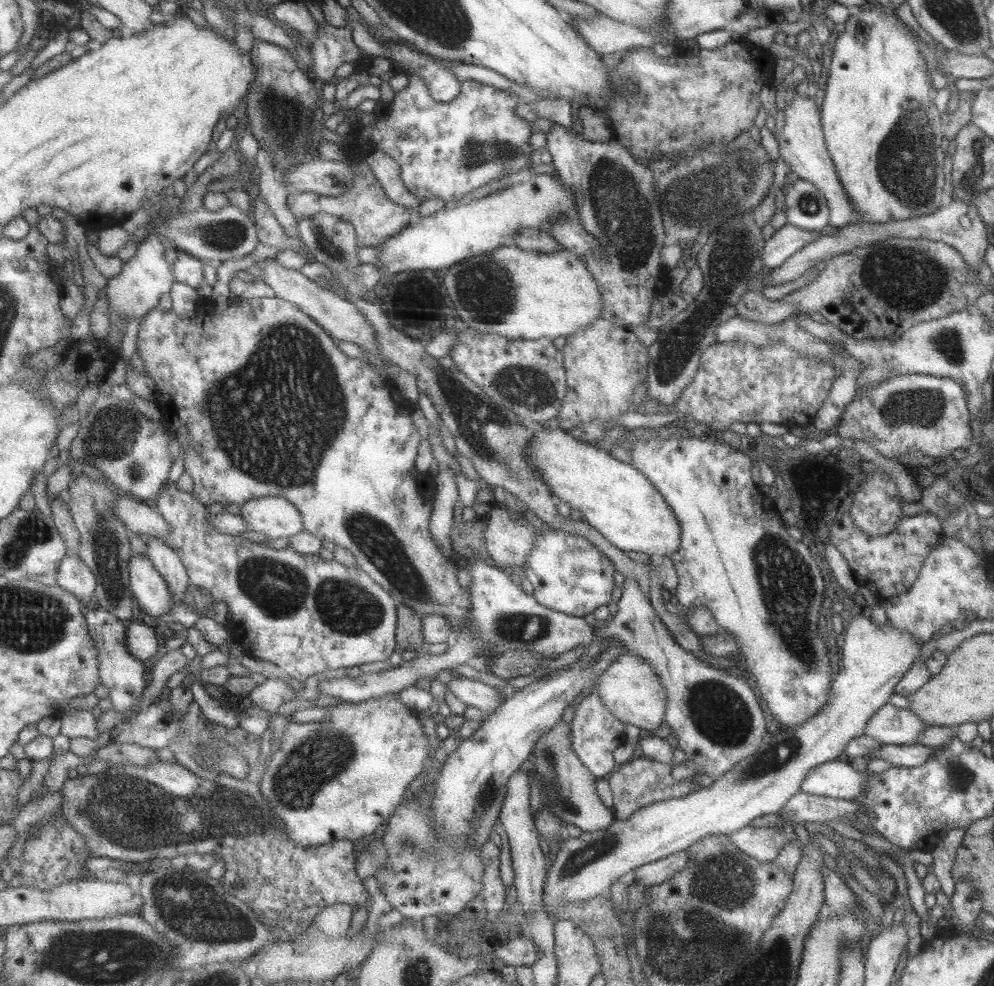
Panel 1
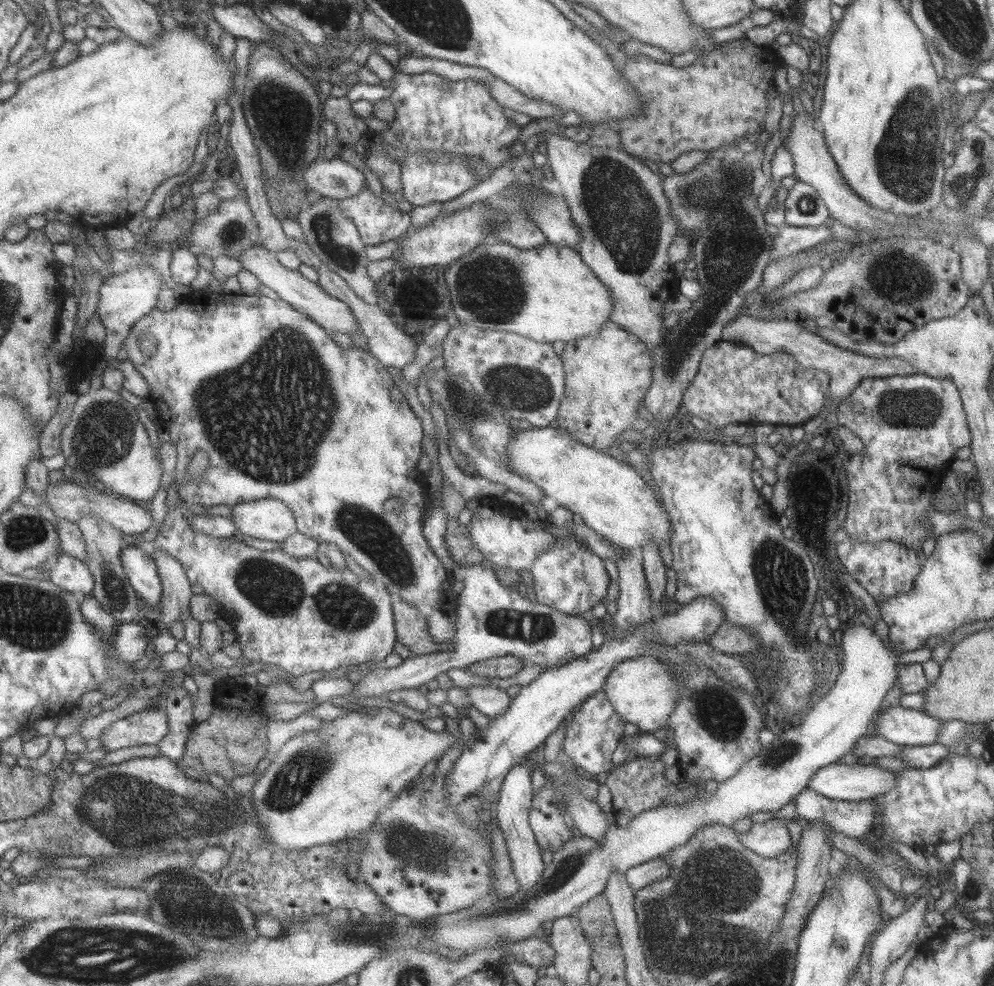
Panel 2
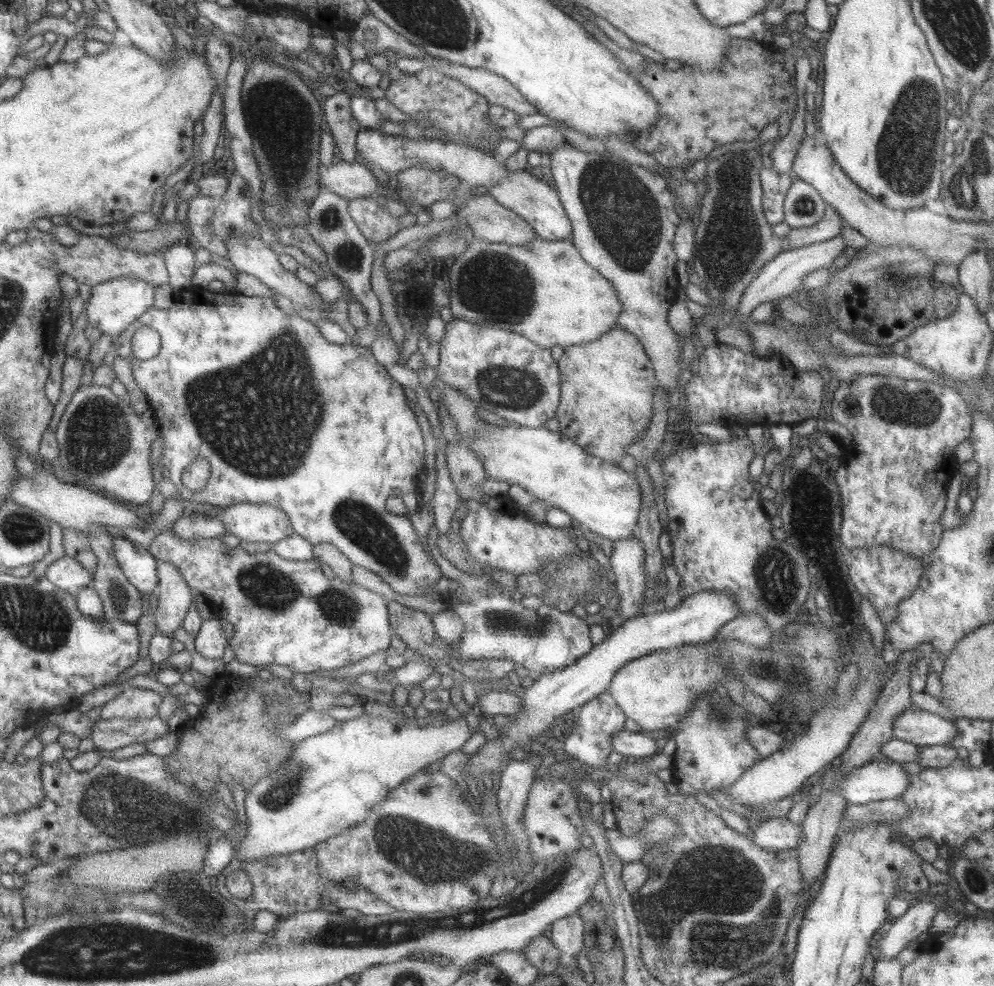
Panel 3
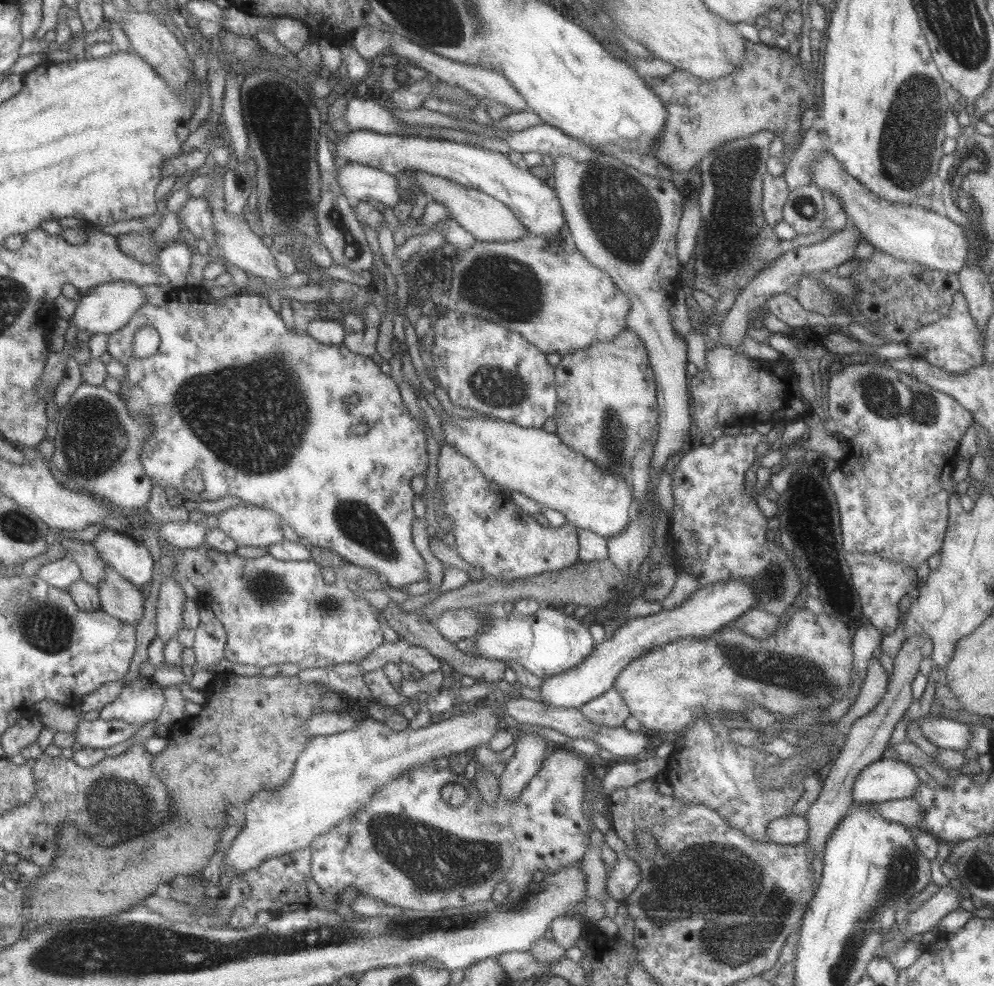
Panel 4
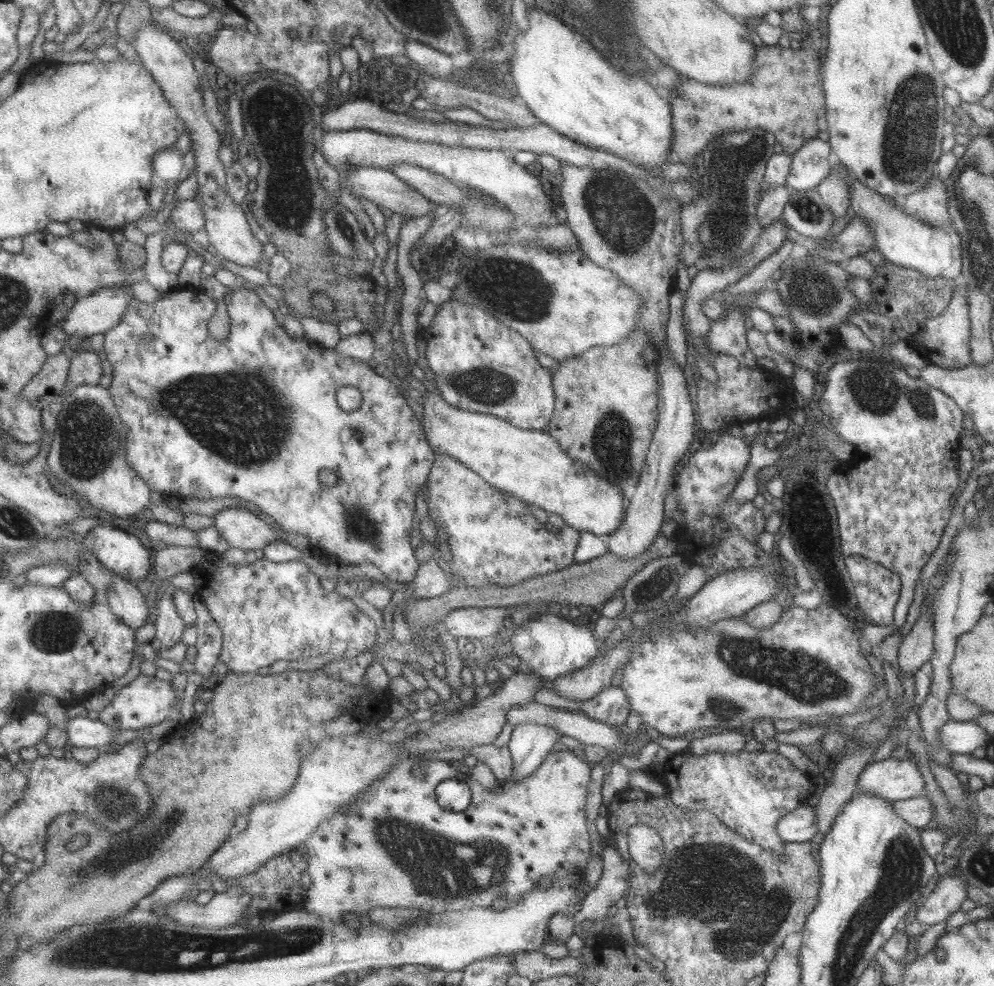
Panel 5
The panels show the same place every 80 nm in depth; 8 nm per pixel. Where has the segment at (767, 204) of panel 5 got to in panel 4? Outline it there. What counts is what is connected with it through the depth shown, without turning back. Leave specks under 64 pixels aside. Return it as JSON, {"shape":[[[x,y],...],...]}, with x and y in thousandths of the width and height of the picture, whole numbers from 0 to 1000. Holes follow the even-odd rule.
{"shape":[[[770,175],[767,181],[766,215],[768,222],[775,231],[787,222],[788,207],[794,197],[789,178],[776,178]]]}

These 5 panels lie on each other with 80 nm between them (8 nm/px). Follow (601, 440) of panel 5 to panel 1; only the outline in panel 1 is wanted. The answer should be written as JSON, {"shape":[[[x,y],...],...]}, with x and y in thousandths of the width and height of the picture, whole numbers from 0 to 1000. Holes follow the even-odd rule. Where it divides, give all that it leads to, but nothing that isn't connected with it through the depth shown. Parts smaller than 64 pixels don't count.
{"shape":[[[602,323],[587,337],[569,343],[564,356],[569,397],[560,431],[576,445],[598,451],[615,435],[609,433],[611,427],[635,416],[637,394],[651,383],[652,352],[632,333]]]}

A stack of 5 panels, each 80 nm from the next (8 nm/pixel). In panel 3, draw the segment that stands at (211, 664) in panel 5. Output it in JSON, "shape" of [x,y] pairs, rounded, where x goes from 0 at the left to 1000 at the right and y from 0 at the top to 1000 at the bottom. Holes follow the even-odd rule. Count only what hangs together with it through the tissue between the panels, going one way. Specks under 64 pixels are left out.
{"shape":[[[212,624],[205,629],[204,635],[197,645],[196,659],[209,669],[224,667],[229,656],[228,643],[218,625]]]}

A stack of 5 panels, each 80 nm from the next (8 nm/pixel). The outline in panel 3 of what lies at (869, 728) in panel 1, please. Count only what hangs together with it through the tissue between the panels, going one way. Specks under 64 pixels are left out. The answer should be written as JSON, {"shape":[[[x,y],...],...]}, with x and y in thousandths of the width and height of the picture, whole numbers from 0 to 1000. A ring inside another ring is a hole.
{"shape":[[[910,719],[897,736],[897,748],[906,749],[921,757],[953,756],[962,747],[963,737],[956,730],[930,720]]]}

